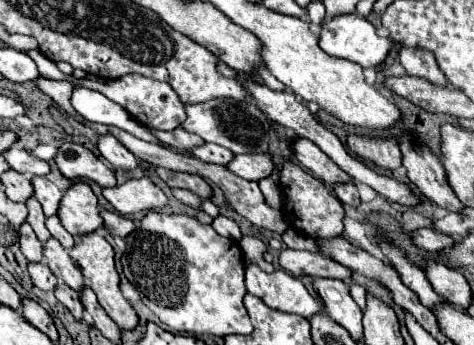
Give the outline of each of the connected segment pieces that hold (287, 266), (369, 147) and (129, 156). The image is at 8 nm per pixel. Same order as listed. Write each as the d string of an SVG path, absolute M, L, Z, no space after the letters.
M285 248L281 250L279 264L285 272L293 276L315 276L315 278L339 278L339 280L349 280L351 270L341 266L339 262L333 262L320 254L309 254L307 250L291 250Z
M351 134L347 138L347 148L363 160L375 162L379 168L401 168L401 150L395 138L371 138L361 134Z
M111 132L99 136L97 148L99 148L99 154L115 168L117 176L119 176L123 170L137 168L137 164L139 164L139 160L133 156L133 152L129 152Z

